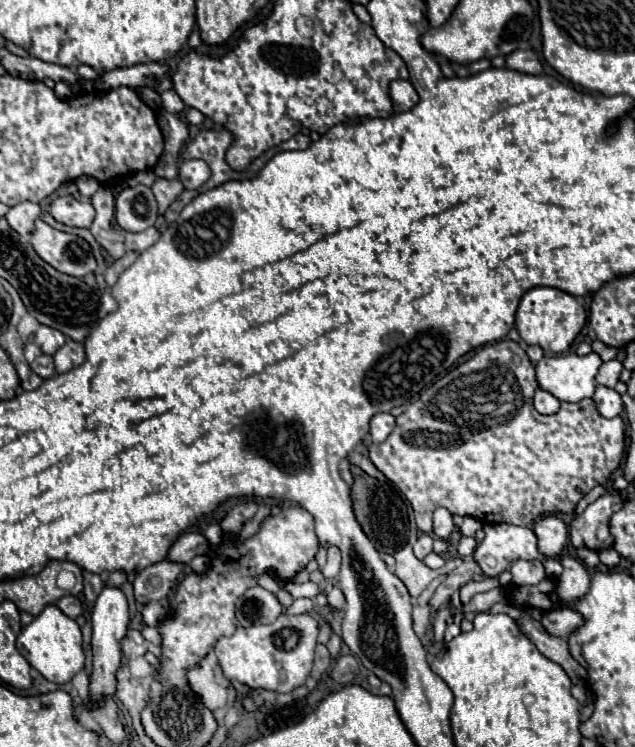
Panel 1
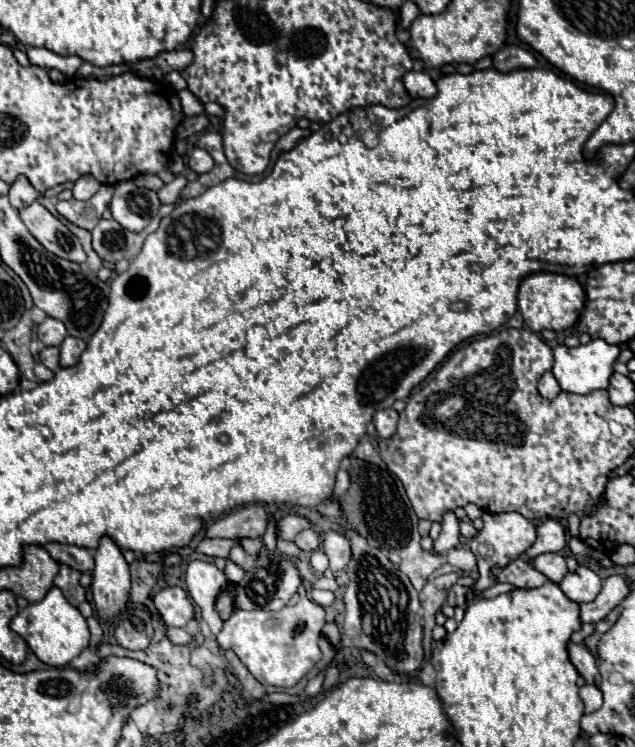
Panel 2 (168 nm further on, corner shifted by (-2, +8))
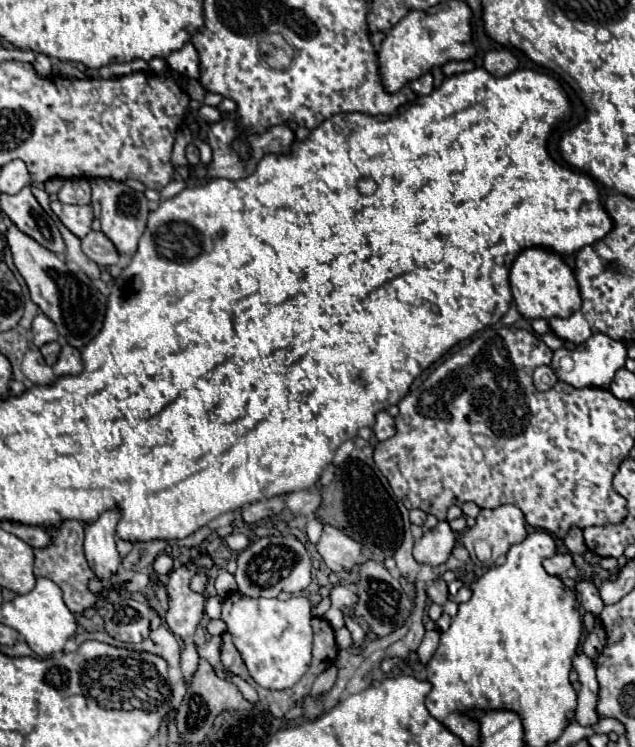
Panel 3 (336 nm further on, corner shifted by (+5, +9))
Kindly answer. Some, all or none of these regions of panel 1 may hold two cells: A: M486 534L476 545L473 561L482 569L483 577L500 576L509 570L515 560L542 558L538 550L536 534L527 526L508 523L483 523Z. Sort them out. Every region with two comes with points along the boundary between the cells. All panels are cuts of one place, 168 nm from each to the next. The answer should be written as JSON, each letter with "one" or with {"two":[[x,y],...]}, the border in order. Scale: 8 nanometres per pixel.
{"A":"one"}

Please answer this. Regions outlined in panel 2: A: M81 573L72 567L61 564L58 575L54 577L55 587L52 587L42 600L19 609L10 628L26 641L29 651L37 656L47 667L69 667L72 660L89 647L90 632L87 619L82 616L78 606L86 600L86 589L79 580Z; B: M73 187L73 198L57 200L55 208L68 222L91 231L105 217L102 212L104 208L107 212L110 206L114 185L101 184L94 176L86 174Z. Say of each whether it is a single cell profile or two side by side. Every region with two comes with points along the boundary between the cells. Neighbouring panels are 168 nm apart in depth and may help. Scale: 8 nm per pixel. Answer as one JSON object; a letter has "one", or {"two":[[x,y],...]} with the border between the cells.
{"A":{"two":[[55,587],[65,597],[76,607]]},"B":{"two":[[101,184],[87,199],[73,198]]}}

